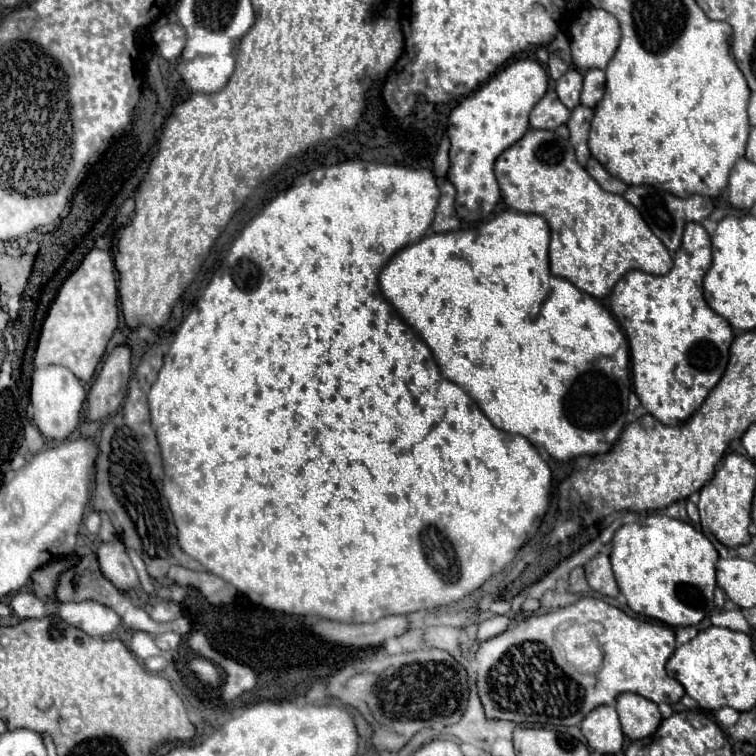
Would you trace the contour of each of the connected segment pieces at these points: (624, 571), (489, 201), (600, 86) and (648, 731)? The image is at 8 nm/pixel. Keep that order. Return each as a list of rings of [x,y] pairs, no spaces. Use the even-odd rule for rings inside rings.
[[[651,513],[641,521],[623,525],[621,529],[615,531],[613,551],[609,557],[613,563],[613,573],[619,583],[619,589],[625,595],[627,605],[635,613],[663,621],[665,625],[671,625],[671,627],[693,627],[699,621],[703,621],[711,611],[715,611],[713,591],[717,587],[715,565],[717,565],[719,553],[713,547],[713,543],[693,525],[681,519],[671,519],[665,513]]]
[[[519,59],[497,75],[493,75],[481,89],[465,97],[449,115],[447,137],[451,141],[449,149],[449,181],[457,189],[455,211],[465,223],[475,223],[485,219],[497,205],[501,193],[493,175],[495,159],[513,143],[517,143],[529,129],[529,113],[535,103],[547,91],[547,71],[531,59]]]
[[[589,69],[583,79],[583,91],[581,91],[581,105],[595,107],[605,91],[605,73],[601,69]]]
[[[621,693],[617,697],[617,713],[624,735],[631,740],[651,737],[661,723],[657,705],[637,693]]]

